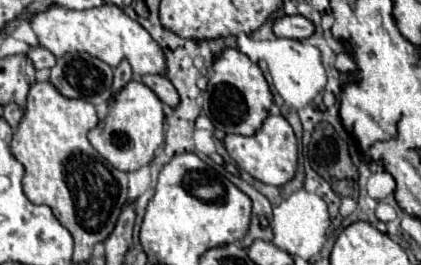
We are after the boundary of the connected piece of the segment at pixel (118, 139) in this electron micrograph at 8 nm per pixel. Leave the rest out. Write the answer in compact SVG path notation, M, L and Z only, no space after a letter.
M130 80L120 92L112 96L108 102L108 116L98 122L94 130L90 130L90 144L102 154L114 168L122 172L138 170L154 158L154 150L164 142L164 104L160 98L142 82Z

